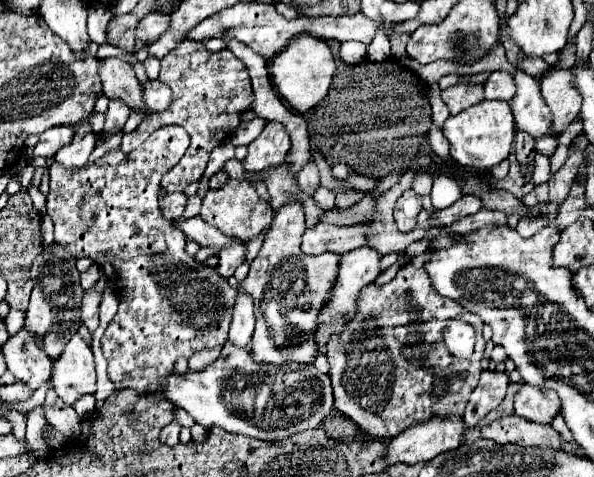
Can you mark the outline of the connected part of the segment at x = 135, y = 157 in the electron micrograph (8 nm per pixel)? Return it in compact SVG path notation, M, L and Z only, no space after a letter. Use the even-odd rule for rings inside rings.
M173 124L155 130L128 156L115 149L81 168L67 169L55 162L49 167L47 214L55 224L55 240L73 248L77 258L85 256L99 264L105 278L119 290L119 310L101 340L101 350L109 364L107 372L117 390L131 388L135 392L151 394L171 376L177 358L191 358L195 352L221 348L227 340L237 290L229 286L223 276L219 276L217 266L205 266L185 252L185 236L173 228L157 204L161 176L181 160L187 148L189 134L185 128Z

